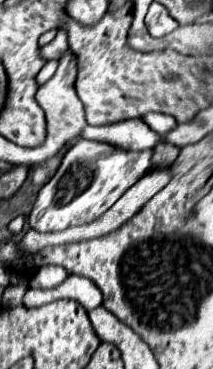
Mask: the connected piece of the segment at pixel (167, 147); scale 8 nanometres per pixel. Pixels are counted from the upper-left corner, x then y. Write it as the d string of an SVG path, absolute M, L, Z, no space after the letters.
M159 144L155 148L155 164L161 166L161 168L167 168L171 166L171 162L177 158L177 148L171 146L171 144Z

